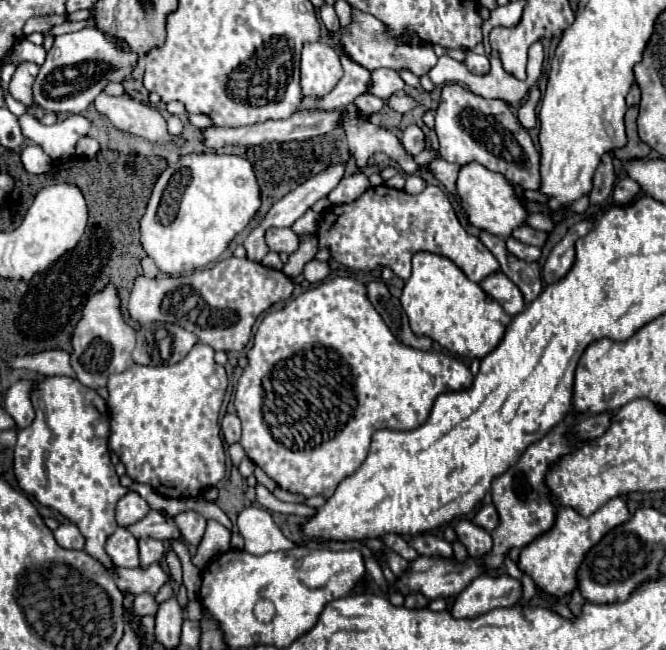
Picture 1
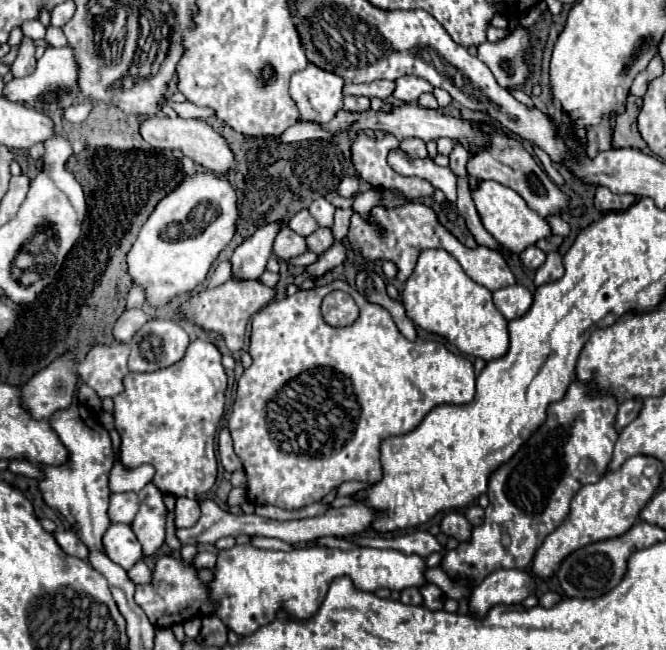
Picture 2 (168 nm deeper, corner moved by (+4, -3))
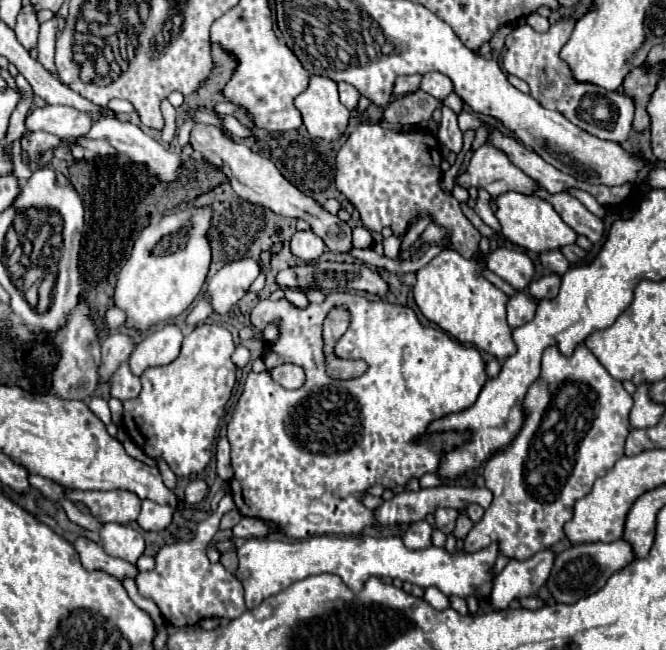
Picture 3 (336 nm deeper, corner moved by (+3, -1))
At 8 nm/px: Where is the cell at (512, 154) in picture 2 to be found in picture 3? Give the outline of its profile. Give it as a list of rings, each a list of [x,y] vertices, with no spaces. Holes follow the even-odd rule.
[[[536,185],[534,195],[548,201],[558,211],[558,215],[564,219],[564,223],[570,225],[578,235],[586,235],[592,243],[598,243],[602,239],[602,233],[604,233],[602,221],[596,215],[592,215],[576,197],[572,197],[564,191],[548,193],[540,185]]]

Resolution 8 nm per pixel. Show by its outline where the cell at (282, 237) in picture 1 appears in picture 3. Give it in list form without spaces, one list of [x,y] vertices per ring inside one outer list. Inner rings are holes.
[[[296,231],[290,239],[290,251],[298,259],[312,261],[324,253],[324,241],[312,231]]]

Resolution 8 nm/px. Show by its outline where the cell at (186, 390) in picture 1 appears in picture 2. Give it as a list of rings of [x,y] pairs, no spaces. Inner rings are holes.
[[[195,339],[189,343],[185,357],[167,367],[153,373],[129,373],[125,379],[125,391],[119,393],[115,403],[115,429],[121,435],[121,461],[125,467],[135,469],[143,463],[155,467],[153,483],[163,491],[175,497],[191,497],[195,499],[201,493],[207,493],[217,479],[217,459],[213,451],[215,431],[223,417],[227,375],[221,365],[221,353],[211,341]]]

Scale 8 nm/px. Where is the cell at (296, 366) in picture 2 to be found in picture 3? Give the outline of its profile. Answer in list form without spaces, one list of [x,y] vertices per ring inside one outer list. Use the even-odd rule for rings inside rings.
[[[328,293],[322,303],[308,303],[304,309],[296,307],[286,297],[278,301],[262,299],[252,309],[250,323],[256,331],[264,331],[268,325],[278,325],[278,339],[264,343],[262,347],[266,367],[272,369],[282,363],[294,363],[304,369],[306,381],[296,391],[278,385],[270,373],[250,371],[244,381],[244,391],[236,403],[232,421],[228,423],[234,469],[230,491],[242,515],[276,521],[292,539],[308,539],[314,535],[356,535],[374,523],[372,511],[358,501],[370,485],[378,483],[390,489],[394,485],[406,485],[410,479],[424,473],[434,473],[440,453],[466,439],[458,433],[442,433],[434,435],[430,441],[414,443],[428,429],[430,421],[474,405],[488,377],[484,373],[484,359],[476,347],[466,347],[454,341],[442,329],[422,327],[410,307],[368,301],[358,293]],[[336,305],[346,307],[352,313],[352,319],[348,331],[336,341],[334,355],[338,359],[366,361],[368,369],[360,377],[332,379],[326,373],[322,321]]]

